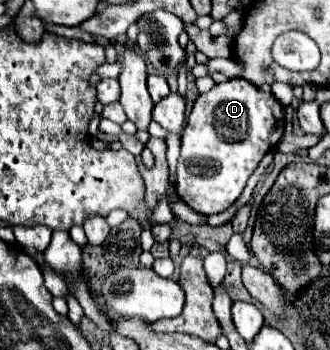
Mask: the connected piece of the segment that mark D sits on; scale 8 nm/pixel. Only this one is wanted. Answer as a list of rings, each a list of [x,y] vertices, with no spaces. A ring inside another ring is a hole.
[[[229,79],[225,83],[217,83],[211,91],[197,97],[187,125],[181,135],[181,157],[177,163],[177,195],[191,209],[201,215],[215,215],[233,205],[233,201],[241,195],[247,179],[257,169],[259,161],[267,151],[271,151],[285,131],[285,113],[283,105],[271,93],[263,93],[253,83],[245,79]]]

